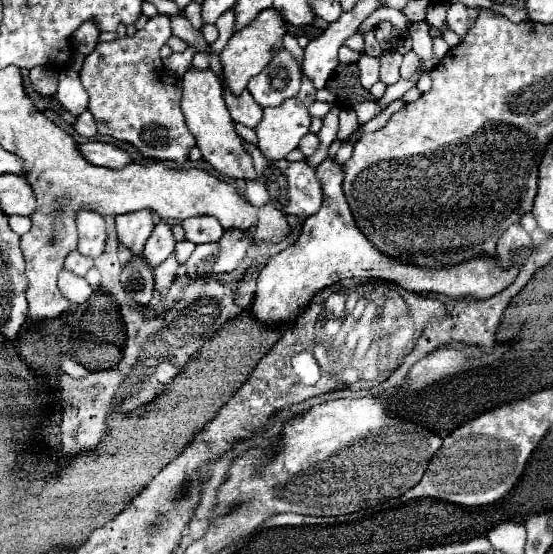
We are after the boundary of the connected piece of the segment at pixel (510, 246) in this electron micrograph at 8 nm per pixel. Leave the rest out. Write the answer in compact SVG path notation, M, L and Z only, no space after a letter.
M510 225L510 229L498 241L498 259L502 259L502 269L510 269L514 265L512 255L520 249L532 249L534 243L530 235L522 229L522 225Z

